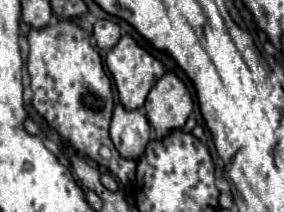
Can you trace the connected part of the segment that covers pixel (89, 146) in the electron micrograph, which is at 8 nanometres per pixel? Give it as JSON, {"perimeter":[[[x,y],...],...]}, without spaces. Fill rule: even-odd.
{"perimeter":[[[61,20],[57,26],[31,28],[27,34],[29,40],[29,58],[27,72],[31,76],[33,90],[33,108],[63,136],[69,138],[71,146],[93,162],[111,170],[123,186],[135,182],[133,160],[125,160],[115,150],[109,138],[109,122],[113,112],[113,92],[111,82],[103,72],[103,60],[99,52],[91,46],[89,34],[69,20]],[[109,146],[113,156],[111,160],[101,158],[99,148]]]}

